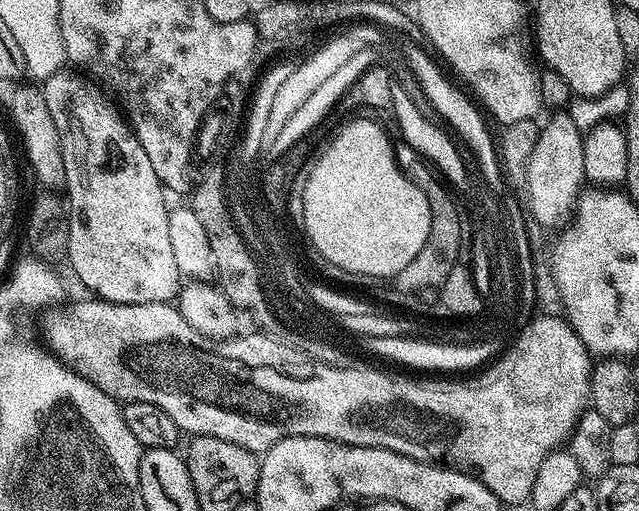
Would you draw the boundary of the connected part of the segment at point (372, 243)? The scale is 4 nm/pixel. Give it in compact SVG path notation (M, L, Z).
M358 118L351 120L356 122L349 123L344 130L342 127L315 159L307 182L301 187L304 202L302 226L310 245L315 245L320 256L336 266L336 271L348 270L358 276L368 274L371 278L390 279L421 252L430 230L429 201L395 162L392 139L387 139L386 132L377 123Z

